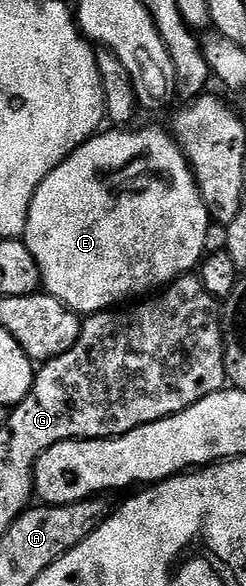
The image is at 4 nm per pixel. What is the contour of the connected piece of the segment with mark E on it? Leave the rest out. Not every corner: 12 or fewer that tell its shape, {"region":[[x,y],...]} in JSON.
{"region":[[166,129],[89,137],[35,190],[44,291],[107,312],[192,273],[209,211]]}

